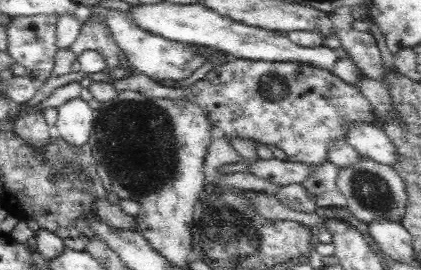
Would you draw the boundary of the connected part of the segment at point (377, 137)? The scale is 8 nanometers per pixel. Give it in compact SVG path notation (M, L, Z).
M366 122L348 124L346 141L363 158L369 158L391 167L398 160L398 151L395 150L394 143L390 141L390 137L382 130L380 125L374 126Z

